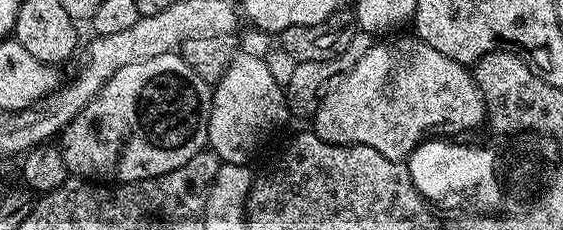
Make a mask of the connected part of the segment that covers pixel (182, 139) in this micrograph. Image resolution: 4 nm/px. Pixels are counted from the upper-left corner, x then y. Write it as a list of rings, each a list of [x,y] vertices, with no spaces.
[[[175,52],[121,68],[63,131],[61,149],[68,171],[84,180],[118,184],[156,178],[181,168],[207,146],[212,93],[209,83],[201,80]]]

